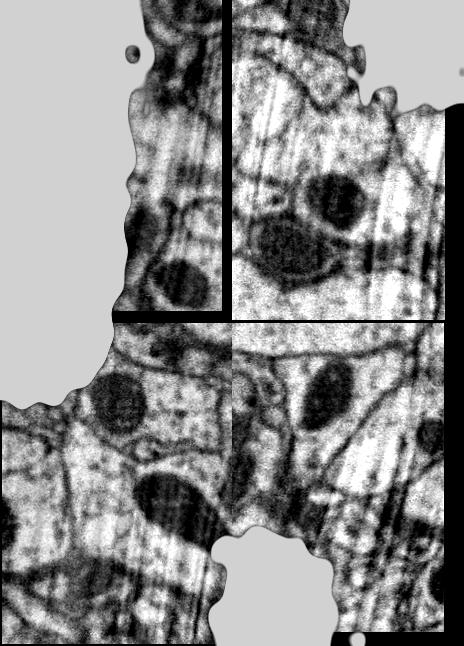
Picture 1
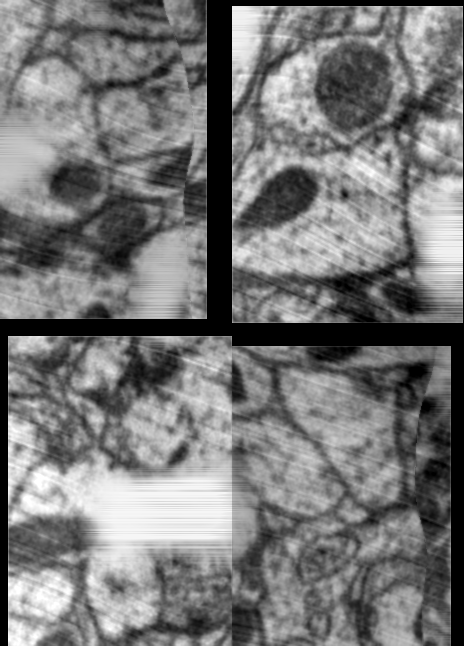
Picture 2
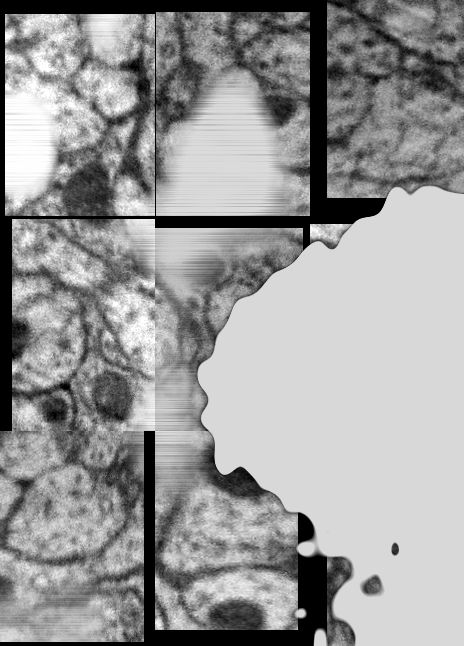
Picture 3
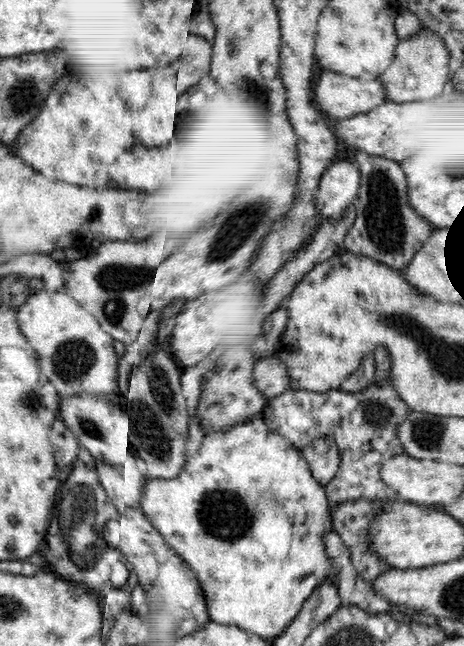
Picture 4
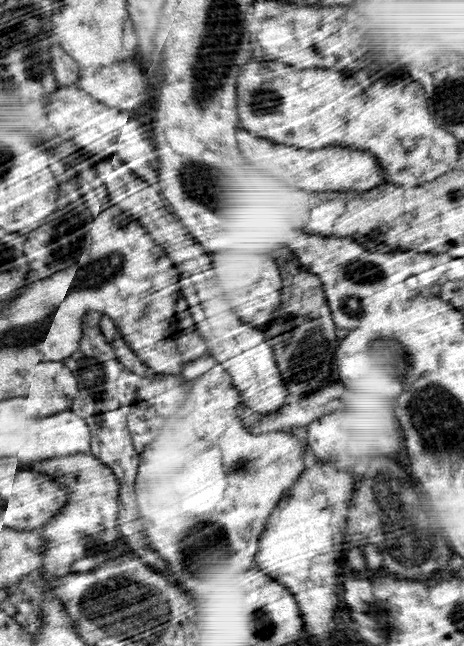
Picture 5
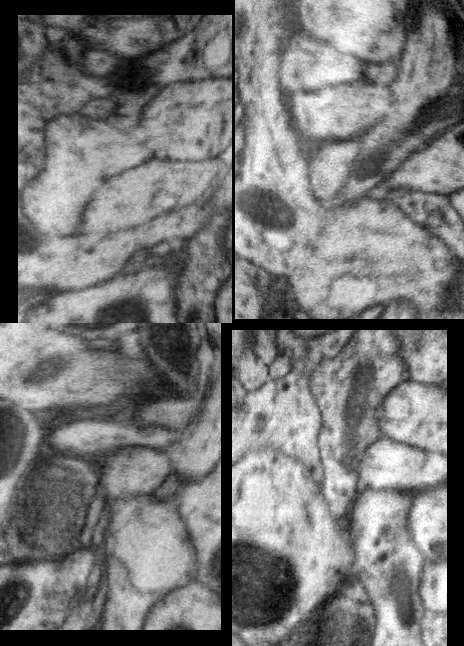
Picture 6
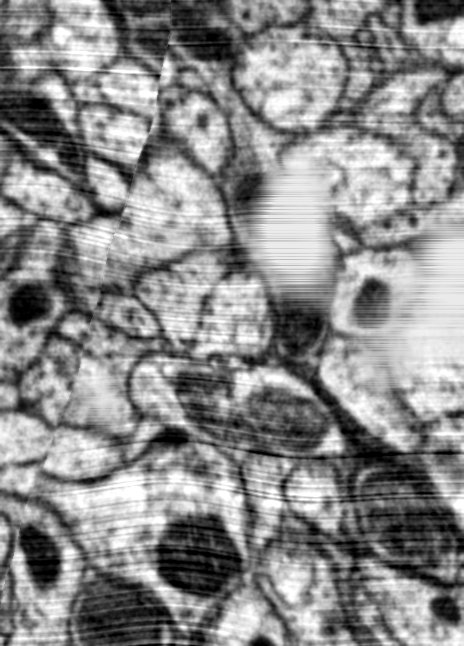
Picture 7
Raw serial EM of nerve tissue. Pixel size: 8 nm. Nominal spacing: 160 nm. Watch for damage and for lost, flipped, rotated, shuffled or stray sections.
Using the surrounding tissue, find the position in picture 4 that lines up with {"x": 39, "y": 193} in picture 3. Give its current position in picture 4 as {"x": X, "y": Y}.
{"x": 424, "y": 206}

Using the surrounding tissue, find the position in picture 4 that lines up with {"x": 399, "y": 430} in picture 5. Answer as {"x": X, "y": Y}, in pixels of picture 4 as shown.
{"x": 69, "y": 435}

